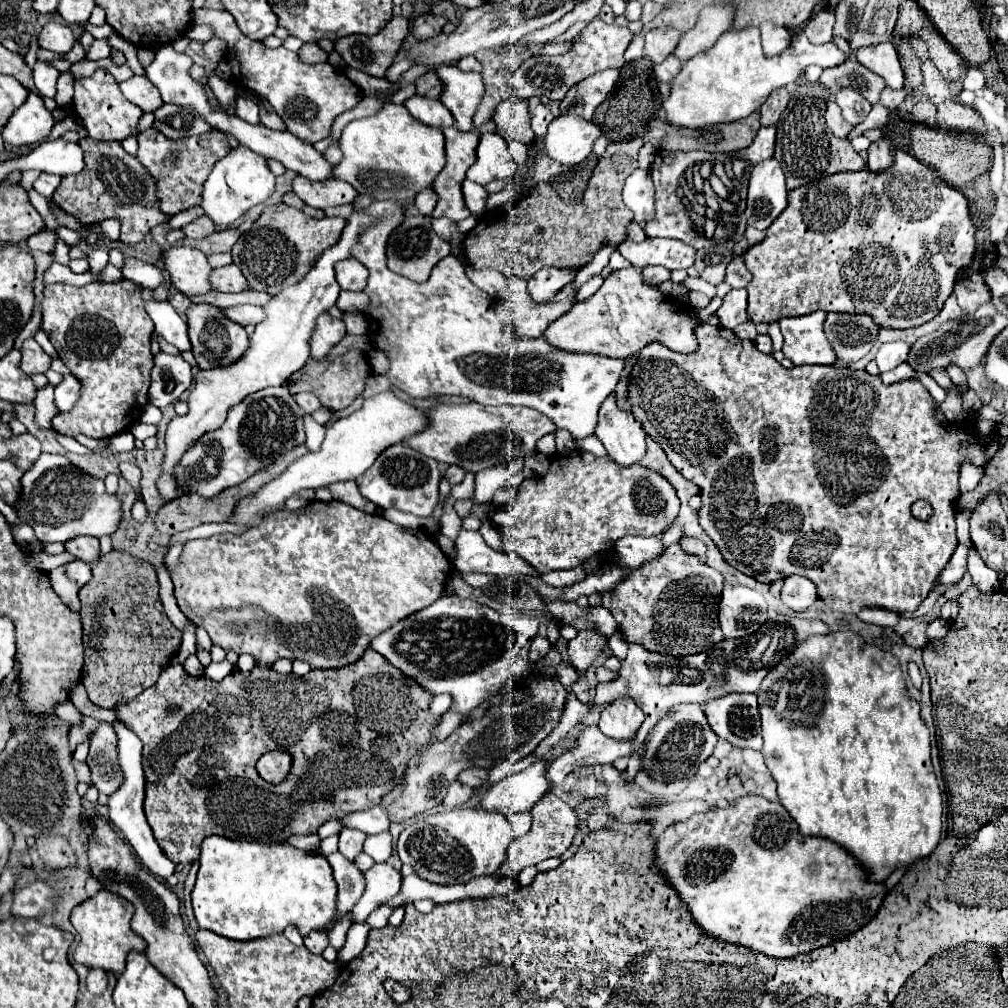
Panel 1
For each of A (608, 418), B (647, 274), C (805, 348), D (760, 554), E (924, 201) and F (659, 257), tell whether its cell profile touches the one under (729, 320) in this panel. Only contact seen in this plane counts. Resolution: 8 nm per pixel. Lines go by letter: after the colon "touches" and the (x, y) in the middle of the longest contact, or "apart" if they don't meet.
A: apart
B: apart
C: apart
D: touches (726, 327)
E: touches (747, 303)
F: apart

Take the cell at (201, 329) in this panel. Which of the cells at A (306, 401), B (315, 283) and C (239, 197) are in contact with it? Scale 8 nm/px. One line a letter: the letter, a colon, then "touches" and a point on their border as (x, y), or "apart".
A: apart
B: touches (232, 364)
C: apart

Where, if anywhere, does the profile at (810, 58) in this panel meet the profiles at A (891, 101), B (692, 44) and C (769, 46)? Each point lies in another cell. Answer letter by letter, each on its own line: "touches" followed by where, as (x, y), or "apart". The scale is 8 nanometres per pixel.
A: apart
B: touches (707, 49)
C: touches (762, 48)

